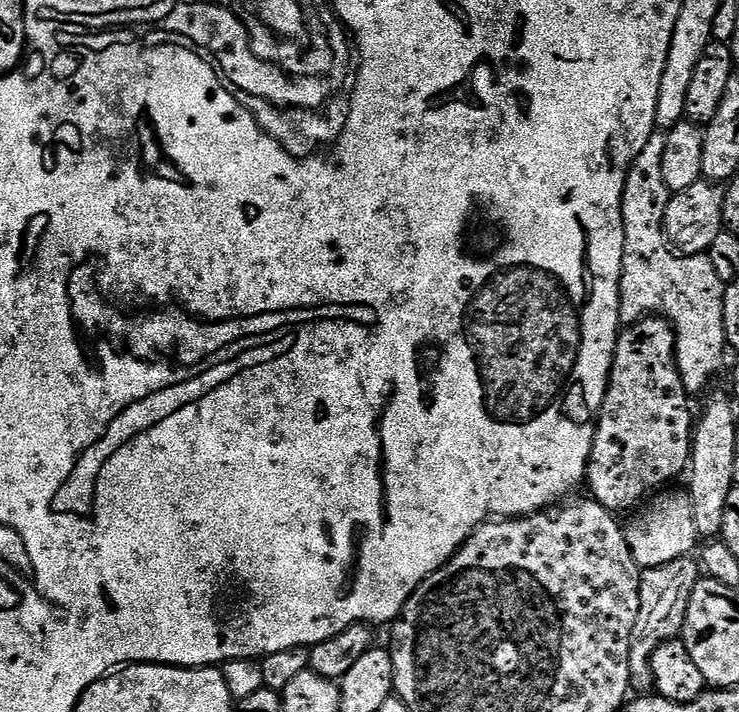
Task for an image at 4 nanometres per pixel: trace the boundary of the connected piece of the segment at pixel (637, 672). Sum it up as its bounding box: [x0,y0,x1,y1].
[630,556,702,693]

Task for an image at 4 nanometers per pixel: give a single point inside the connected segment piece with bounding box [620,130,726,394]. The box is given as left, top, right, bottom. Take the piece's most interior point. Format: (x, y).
(655, 279)

